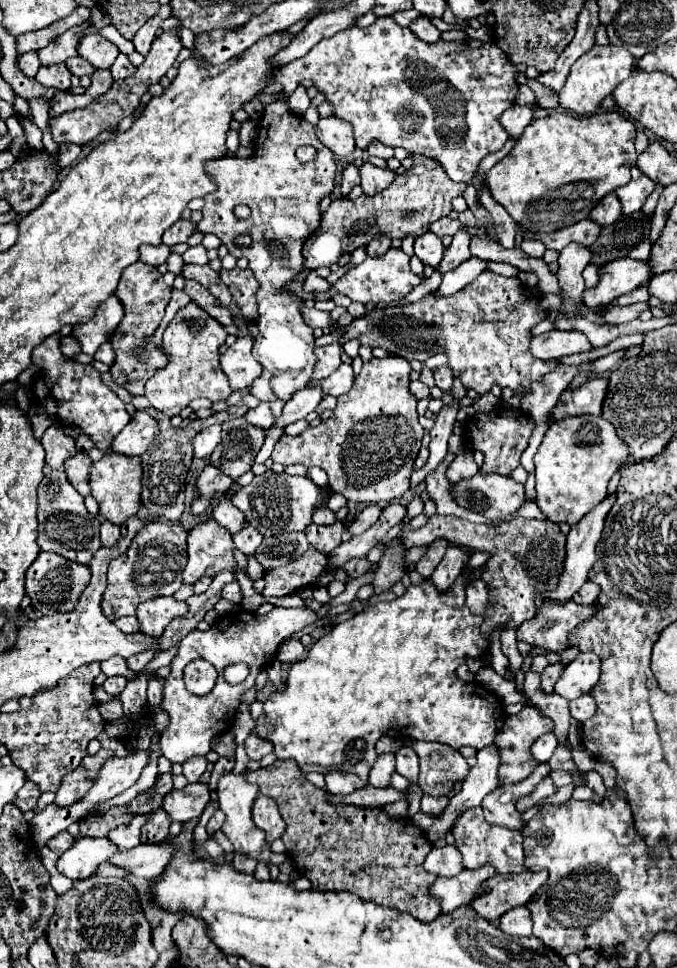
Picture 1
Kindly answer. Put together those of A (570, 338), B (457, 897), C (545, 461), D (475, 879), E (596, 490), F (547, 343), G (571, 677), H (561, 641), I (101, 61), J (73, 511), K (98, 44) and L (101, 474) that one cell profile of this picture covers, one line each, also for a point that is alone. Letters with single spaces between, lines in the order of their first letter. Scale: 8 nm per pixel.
A F
B D
C E
G
H
I K
J
L

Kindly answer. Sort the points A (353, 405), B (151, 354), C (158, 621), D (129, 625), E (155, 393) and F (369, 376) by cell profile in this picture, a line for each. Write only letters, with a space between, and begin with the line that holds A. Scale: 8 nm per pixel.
A F
B
C
D
E

